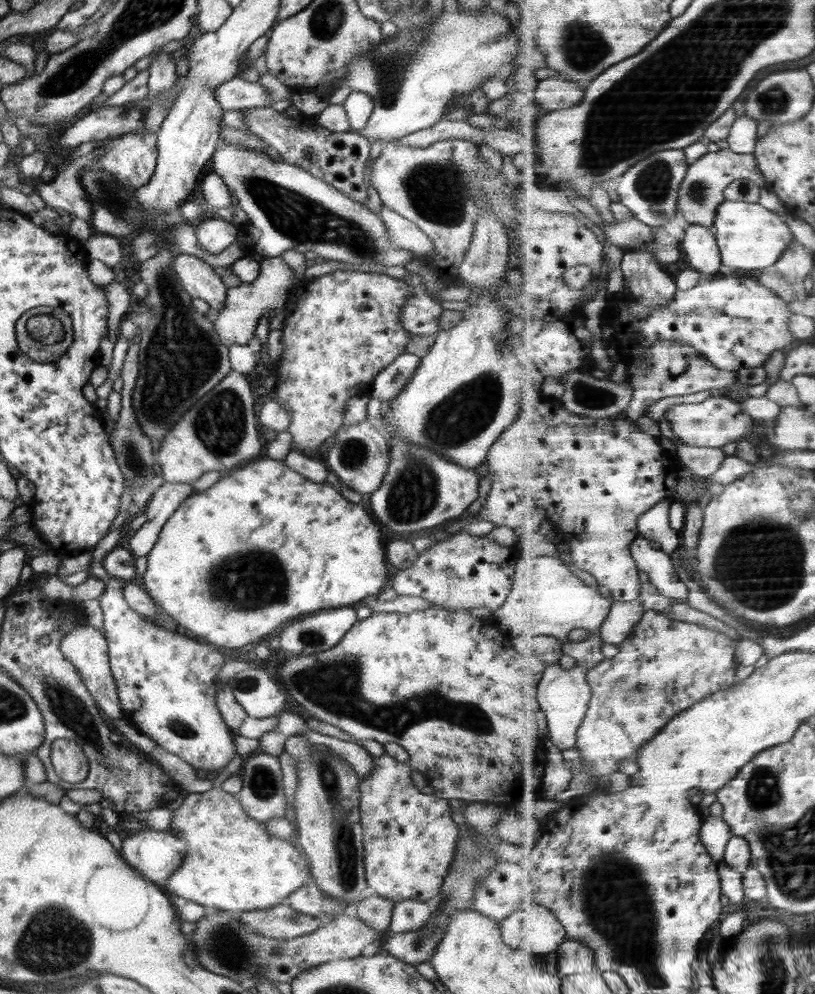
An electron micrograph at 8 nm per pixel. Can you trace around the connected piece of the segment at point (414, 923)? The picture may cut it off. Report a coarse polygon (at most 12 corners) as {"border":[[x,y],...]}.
{"border":[[420,900],[393,904],[390,934],[428,926],[434,907]]}

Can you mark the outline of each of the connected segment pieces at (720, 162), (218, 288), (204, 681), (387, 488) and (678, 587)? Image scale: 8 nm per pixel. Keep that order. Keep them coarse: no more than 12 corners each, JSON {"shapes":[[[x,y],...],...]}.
{"shapes":[[[731,149],[690,165],[679,212],[714,230],[727,188],[753,178],[767,186],[756,156]],[[178,254],[172,260],[184,290],[216,313],[227,286],[207,262]],[[99,598],[124,723],[195,769],[236,756],[220,652]],[[390,438],[370,510],[394,534],[456,521],[475,469]],[[643,535],[632,551],[662,595],[684,602],[690,588],[677,576],[672,555]]]}

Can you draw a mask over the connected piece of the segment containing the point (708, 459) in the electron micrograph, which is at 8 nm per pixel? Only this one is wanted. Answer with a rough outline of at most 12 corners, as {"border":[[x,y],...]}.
{"border":[[666,415],[661,435],[678,448],[677,456],[694,474],[713,478],[729,457],[722,447],[684,443]]}

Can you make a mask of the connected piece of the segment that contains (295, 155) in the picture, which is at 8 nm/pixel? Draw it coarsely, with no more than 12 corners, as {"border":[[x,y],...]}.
{"border":[[241,112],[282,161],[367,202],[371,142],[316,115]]}

